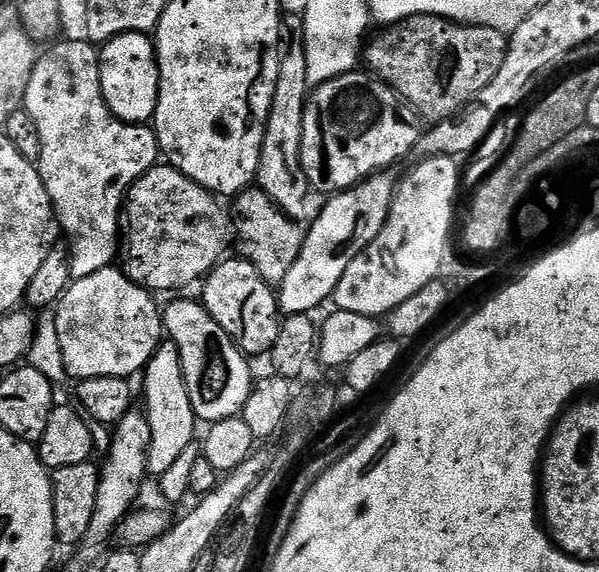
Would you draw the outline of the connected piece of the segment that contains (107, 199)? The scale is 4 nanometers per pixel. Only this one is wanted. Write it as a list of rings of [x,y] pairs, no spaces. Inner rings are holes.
[[[84,38],[67,39],[61,44],[53,43],[48,48],[53,47],[49,52],[41,51],[37,55],[29,84],[25,86],[22,108],[32,119],[41,143],[38,167],[46,186],[46,194],[52,203],[55,223],[72,243],[72,275],[81,280],[117,263],[118,253],[122,248],[120,218],[124,197],[128,195],[133,182],[145,176],[157,163],[161,150],[151,127],[123,124],[106,106],[100,85],[100,54],[97,45]]]

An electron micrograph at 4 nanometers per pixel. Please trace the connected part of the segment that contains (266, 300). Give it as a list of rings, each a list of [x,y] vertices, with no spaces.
[[[243,258],[221,259],[204,280],[204,309],[230,334],[230,338],[249,358],[271,353],[278,338],[282,313],[273,285],[267,284],[252,263]]]

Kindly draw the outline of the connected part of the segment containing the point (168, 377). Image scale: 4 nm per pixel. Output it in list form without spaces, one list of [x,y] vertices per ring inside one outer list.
[[[165,339],[156,347],[156,353],[150,358],[150,362],[144,367],[142,373],[144,379],[144,405],[142,411],[150,426],[150,446],[148,447],[148,476],[158,478],[174,466],[174,462],[182,455],[182,450],[195,441],[194,424],[196,415],[194,406],[190,406],[190,390],[186,390],[186,378],[182,374],[182,358],[178,354],[178,346],[174,342]]]

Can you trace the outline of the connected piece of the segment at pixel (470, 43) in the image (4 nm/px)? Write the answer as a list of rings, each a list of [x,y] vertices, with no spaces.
[[[411,16],[401,24],[385,27],[381,32],[384,32],[381,36],[372,36],[367,41],[366,51],[362,56],[363,63],[368,63],[367,71],[376,79],[389,84],[409,108],[419,113],[425,121],[428,119],[428,122],[455,116],[482,89],[490,86],[494,74],[502,70],[502,58],[506,58],[508,49],[508,36],[505,33],[490,30],[486,26],[454,24],[440,16]]]

